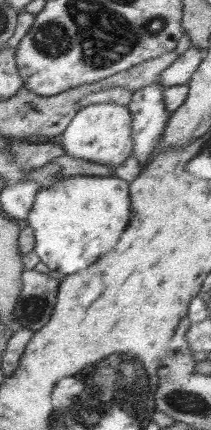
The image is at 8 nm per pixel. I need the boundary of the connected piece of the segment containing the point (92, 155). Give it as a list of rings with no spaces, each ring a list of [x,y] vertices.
[[[121,104],[87,105],[70,120],[63,135],[58,139],[64,155],[76,160],[108,167],[114,172],[133,153],[131,133],[131,112]]]

